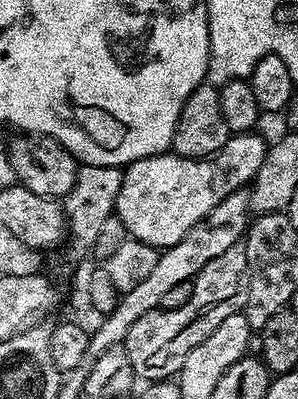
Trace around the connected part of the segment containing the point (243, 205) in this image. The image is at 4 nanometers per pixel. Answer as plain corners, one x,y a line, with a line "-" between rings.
241,189
230,193
230,197
226,197
226,201
222,201
215,207
204,222
190,229
190,233
186,233
186,237
182,237
178,245
161,250
158,265
154,265
152,272
146,276
146,281
134,285
134,289
123,292
118,306
99,320
100,328
96,332
93,330
88,340
88,352
84,363
90,365
95,359
102,357
102,353
106,353
108,347
121,346
125,337
130,333
130,325
134,325
138,317
157,310
160,307
162,296
172,286
178,285
178,281
195,280
197,273
210,261
214,261
214,257
222,257
222,253
230,249
230,245
241,242
247,232
249,222
248,191

